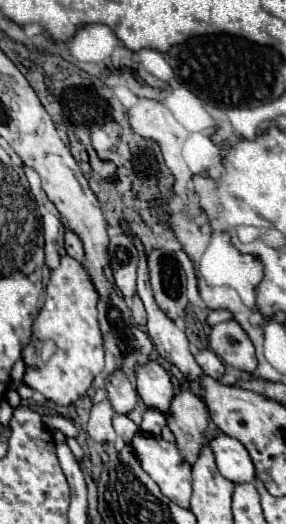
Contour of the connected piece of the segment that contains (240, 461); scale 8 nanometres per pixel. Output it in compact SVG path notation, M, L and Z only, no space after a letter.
M227 434L215 436L211 440L211 450L215 454L215 462L219 472L231 480L231 482L253 482L255 478L255 468L249 458L249 452L245 446Z

